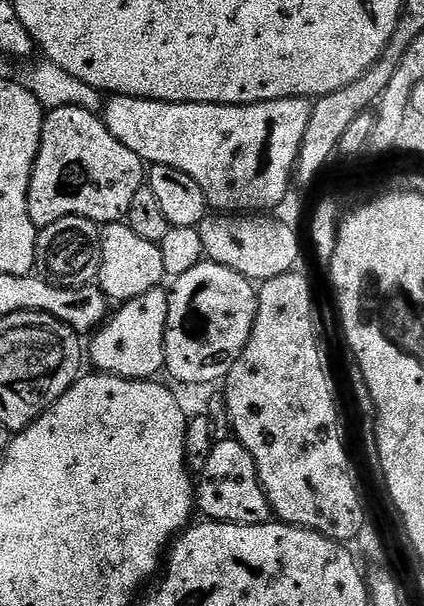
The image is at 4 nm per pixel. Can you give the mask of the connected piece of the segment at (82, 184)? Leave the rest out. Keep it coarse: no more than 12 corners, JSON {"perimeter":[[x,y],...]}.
{"perimeter":[[98,112],[43,120],[37,227],[126,218],[145,163]]}

